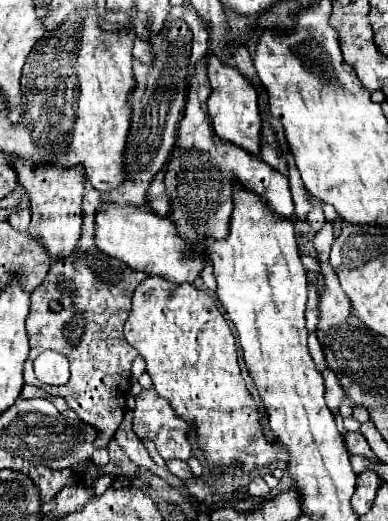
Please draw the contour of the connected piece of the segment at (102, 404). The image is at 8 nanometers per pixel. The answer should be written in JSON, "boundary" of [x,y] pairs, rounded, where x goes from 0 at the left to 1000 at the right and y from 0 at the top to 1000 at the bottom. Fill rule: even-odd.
{"boundary":[[[201,474],[170,501],[139,501],[113,543],[77,570],[77,601],[67,608],[67,635],[77,651],[77,678],[62,701],[62,731],[155,758],[175,770],[196,797],[253,823],[242,862],[278,858],[304,823],[325,762],[335,754],[335,708],[356,674],[314,647],[314,628],[335,605],[335,578],[351,547],[376,532],[253,482],[253,497],[216,497],[216,474]],[[119,670],[139,670],[180,693],[180,731],[165,743],[129,743],[93,727],[82,693]]]}

